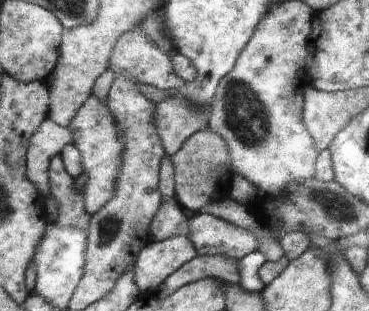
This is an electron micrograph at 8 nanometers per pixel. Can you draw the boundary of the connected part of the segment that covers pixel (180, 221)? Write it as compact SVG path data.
M163 201L149 225L149 237L152 243L165 241L169 237L189 236L188 219L177 201Z

